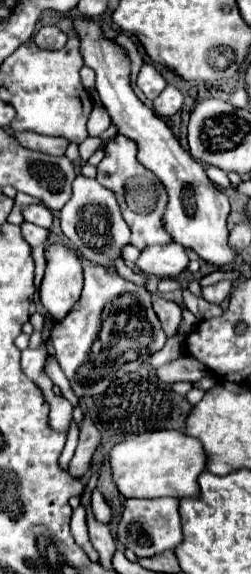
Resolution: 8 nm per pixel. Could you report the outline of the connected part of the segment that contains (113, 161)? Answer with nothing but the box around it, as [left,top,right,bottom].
[98,135,172,247]

